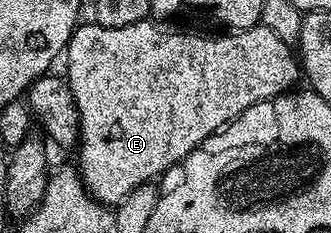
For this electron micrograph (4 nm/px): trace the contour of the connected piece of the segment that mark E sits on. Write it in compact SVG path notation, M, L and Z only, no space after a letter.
M154 21L138 22L137 24L125 24L125 28L105 28L94 24L76 25L75 31L71 33L71 39L67 42L65 59L67 58L67 71L65 77L69 88L73 92L73 100L77 102L79 113L79 163L77 169L83 176L83 182L92 198L114 208L118 206L133 188L144 186L146 182L155 182L171 166L176 166L185 156L192 154L209 136L219 133L228 122L242 116L253 104L264 102L270 98L278 98L280 94L288 93L296 85L295 82L301 78L301 66L297 61L297 54L292 47L277 36L269 28L262 24L249 28L248 30L236 30L234 32L219 32L216 38L206 38L203 34L178 34L175 30L162 30Z

